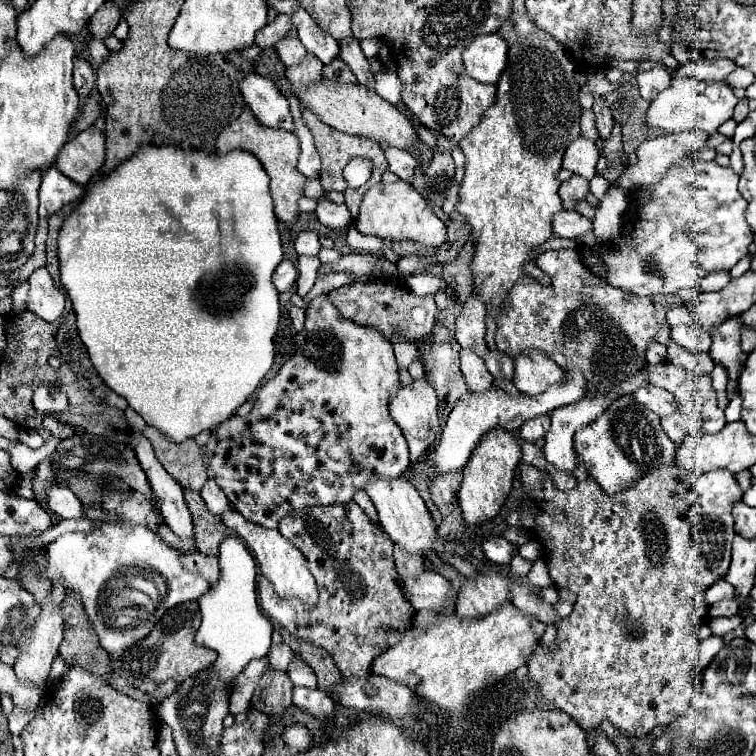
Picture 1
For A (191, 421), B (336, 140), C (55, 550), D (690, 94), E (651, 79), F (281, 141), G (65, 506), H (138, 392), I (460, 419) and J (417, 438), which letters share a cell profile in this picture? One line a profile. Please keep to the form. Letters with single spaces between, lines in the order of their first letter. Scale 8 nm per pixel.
A H
B
C
D
E
F
G
I
J

